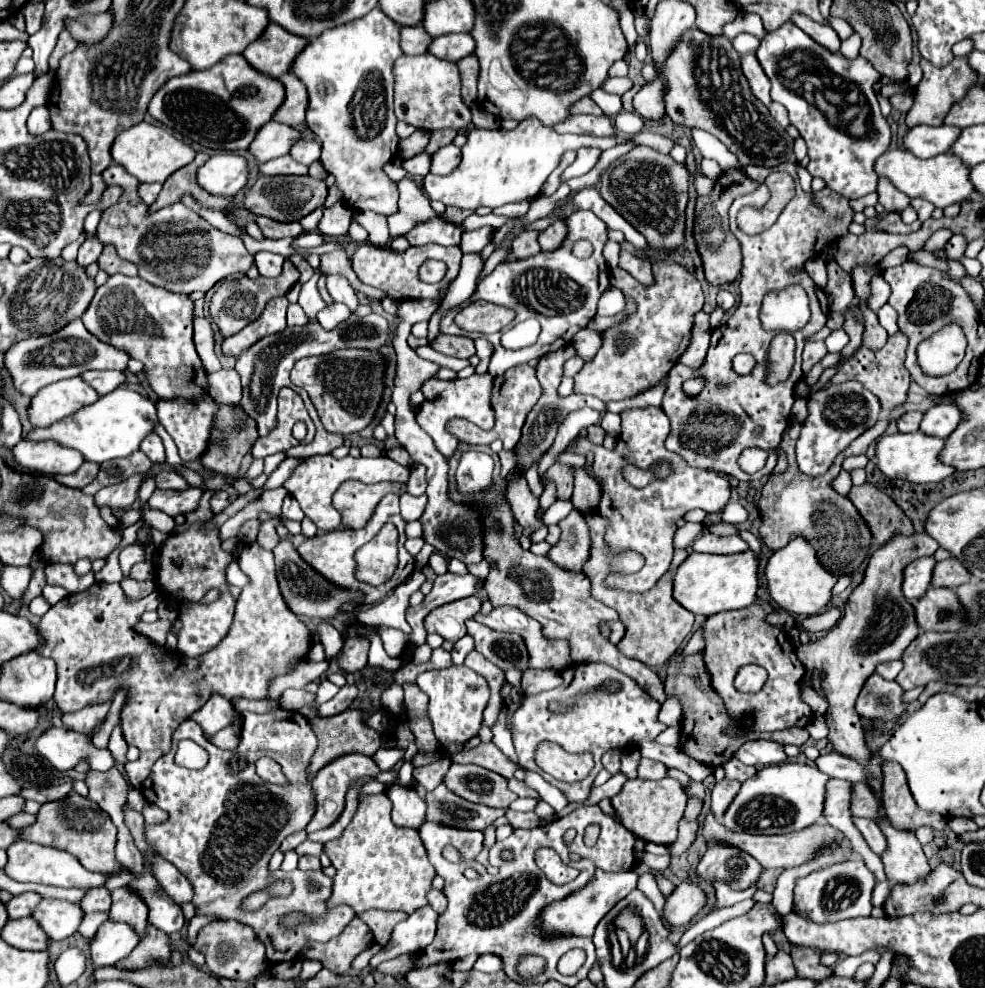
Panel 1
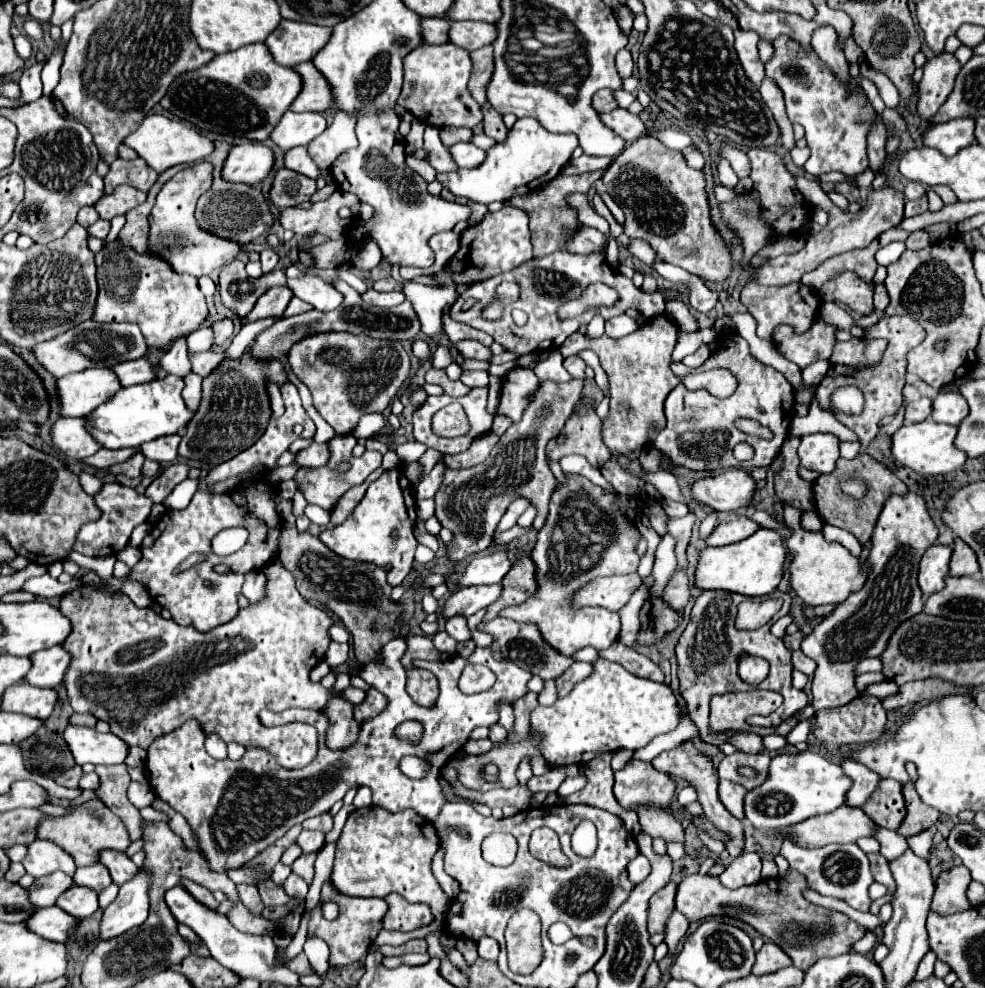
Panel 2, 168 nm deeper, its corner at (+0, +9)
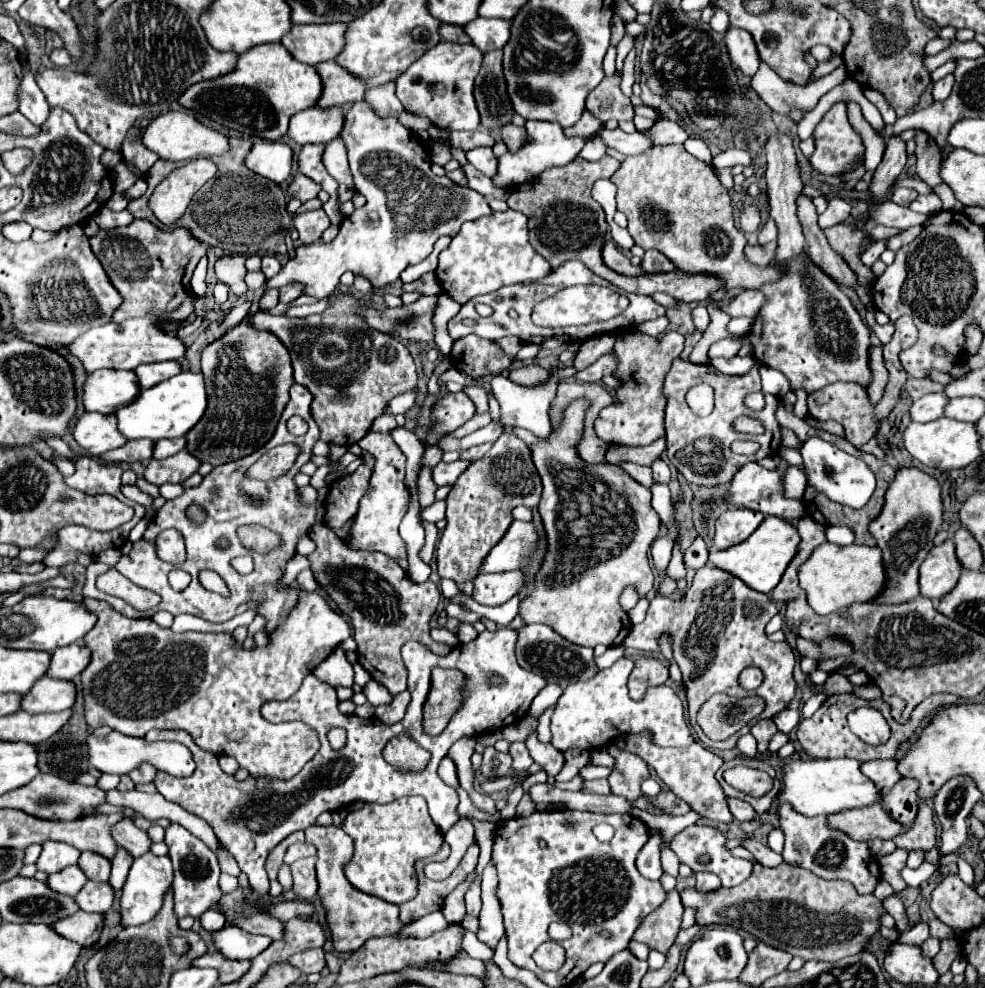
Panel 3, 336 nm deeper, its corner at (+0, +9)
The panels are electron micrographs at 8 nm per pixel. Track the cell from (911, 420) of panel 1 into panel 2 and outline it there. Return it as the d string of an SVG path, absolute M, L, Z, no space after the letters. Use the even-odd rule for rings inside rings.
M921 398L917 402L909 402L905 406L905 420L907 422L923 422L931 416L931 400Z

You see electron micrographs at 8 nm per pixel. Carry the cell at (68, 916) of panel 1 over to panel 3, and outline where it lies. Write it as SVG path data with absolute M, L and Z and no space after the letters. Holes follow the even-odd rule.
M87 882L75 896L77 904L85 912L107 912L113 906L115 890L109 882Z

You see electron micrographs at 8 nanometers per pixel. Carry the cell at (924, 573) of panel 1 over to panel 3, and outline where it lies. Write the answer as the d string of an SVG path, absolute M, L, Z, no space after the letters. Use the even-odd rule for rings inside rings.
M947 538L941 546L933 546L919 568L919 590L921 596L931 600L943 598L955 588L963 566L955 556L955 544Z

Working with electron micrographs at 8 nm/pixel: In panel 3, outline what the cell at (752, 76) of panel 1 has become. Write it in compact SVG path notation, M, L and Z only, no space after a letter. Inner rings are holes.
M731 26L725 32L725 44L733 66L737 66L745 76L753 76L759 70L761 60L757 56L755 42L747 30L739 30Z

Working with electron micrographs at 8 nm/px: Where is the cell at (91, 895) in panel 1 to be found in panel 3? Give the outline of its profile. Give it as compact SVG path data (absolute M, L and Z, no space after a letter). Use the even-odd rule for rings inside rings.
M81 852L79 866L87 874L89 880L107 882L111 872L111 860L105 860L105 856L99 856L97 852Z

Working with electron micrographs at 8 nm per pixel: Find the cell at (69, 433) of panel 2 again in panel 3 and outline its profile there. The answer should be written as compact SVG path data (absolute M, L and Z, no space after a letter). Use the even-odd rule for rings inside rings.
M85 412L73 430L77 444L91 456L101 456L103 452L121 448L127 438L119 432L115 424L115 414Z

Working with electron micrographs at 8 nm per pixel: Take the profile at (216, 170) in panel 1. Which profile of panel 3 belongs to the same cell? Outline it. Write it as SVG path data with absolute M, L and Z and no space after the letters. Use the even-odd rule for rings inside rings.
M259 140L247 156L247 168L277 184L285 182L291 176L291 164L293 150L287 142Z

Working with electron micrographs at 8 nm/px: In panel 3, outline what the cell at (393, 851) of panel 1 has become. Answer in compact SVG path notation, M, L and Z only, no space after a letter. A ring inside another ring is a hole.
M407 796L391 804L365 804L365 808L349 812L341 828L355 842L353 860L345 866L347 880L357 890L397 906L415 898L417 878L413 864L423 856L433 856L443 844L443 834L435 828L423 796Z

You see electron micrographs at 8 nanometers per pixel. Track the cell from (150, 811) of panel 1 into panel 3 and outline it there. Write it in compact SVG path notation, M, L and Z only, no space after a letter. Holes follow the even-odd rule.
M295 832L295 834L291 834L291 836L287 836L285 840L281 840L281 842L269 852L267 864L265 864L267 874L269 874L269 880L275 880L275 878L277 878L277 872L279 872L279 868L281 868L281 864L283 864L283 856L285 856L287 848L289 848L291 844L303 842L303 840L305 840L305 834L303 834L303 832Z

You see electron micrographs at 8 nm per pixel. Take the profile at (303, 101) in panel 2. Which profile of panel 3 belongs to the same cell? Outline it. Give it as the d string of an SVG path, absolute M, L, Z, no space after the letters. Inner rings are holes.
M335 60L321 62L317 70L323 80L323 94L317 106L331 108L331 104L335 106L335 104L359 102L365 98L365 92L367 92L365 80L357 80L359 76L351 76Z

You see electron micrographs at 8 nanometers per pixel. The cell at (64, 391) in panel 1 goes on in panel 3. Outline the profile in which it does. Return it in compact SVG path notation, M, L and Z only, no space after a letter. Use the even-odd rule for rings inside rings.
M95 370L85 380L83 404L87 412L111 414L129 404L139 394L139 382L133 372Z

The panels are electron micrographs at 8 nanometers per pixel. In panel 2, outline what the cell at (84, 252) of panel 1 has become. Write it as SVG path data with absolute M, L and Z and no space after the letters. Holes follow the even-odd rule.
M97 220L95 224L91 224L89 228L87 228L87 232L89 232L89 236L95 236L95 238L105 238L107 236L107 232L109 232L109 222L107 220Z

